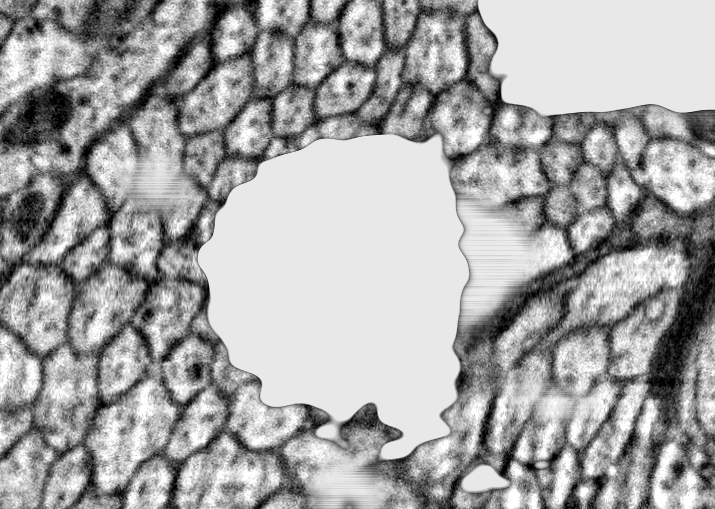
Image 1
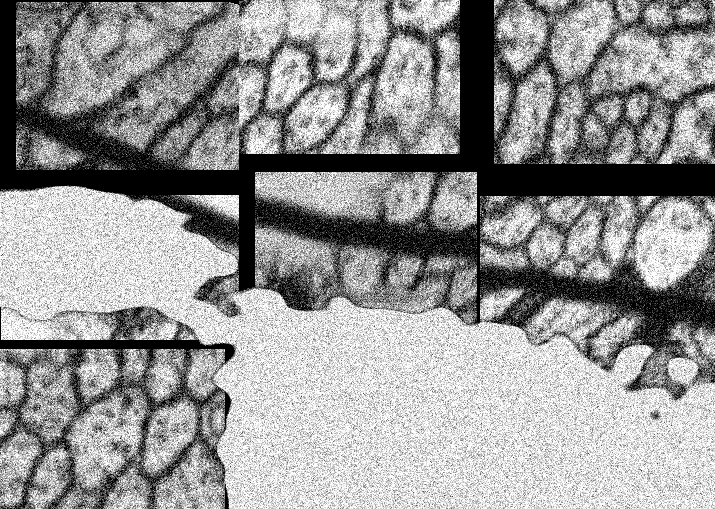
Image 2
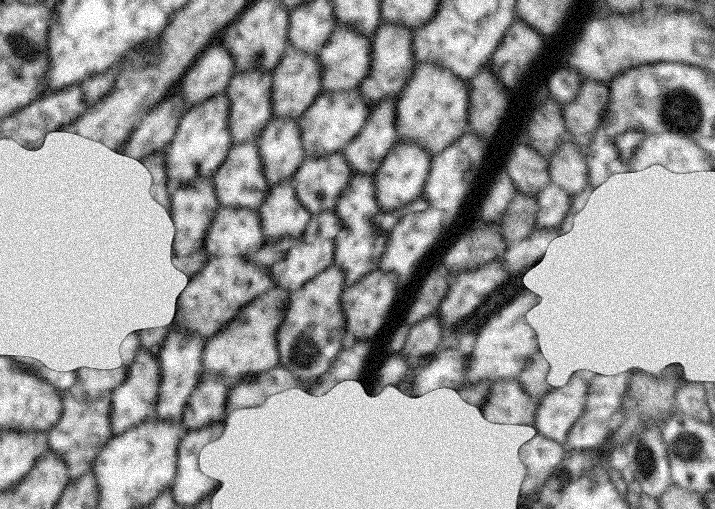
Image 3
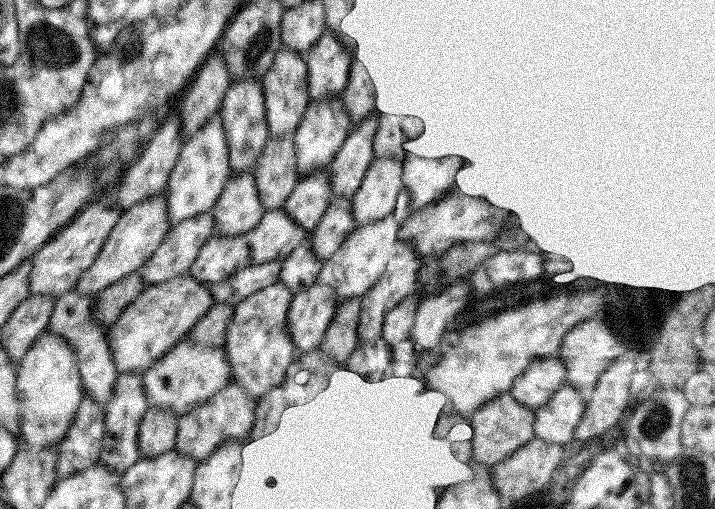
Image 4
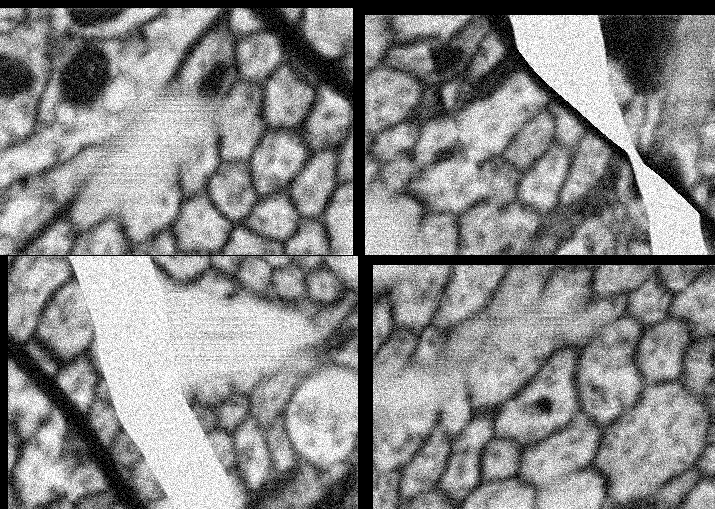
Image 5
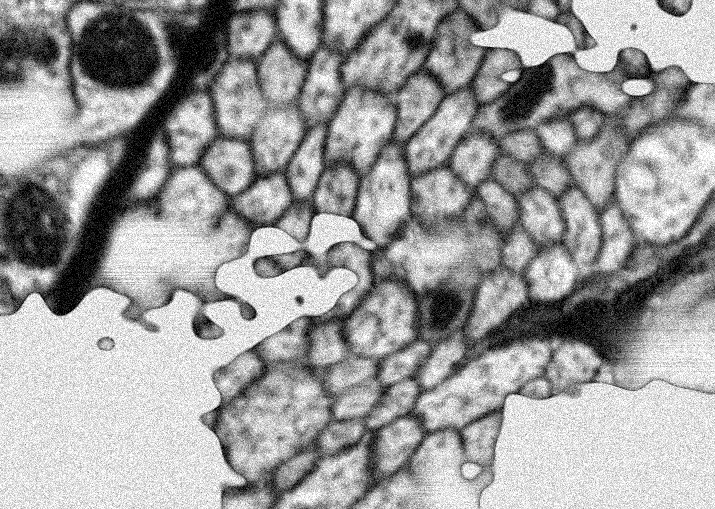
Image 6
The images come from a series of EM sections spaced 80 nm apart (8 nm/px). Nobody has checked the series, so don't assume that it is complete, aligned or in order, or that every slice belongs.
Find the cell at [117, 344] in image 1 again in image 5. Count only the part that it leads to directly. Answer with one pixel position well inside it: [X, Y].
[423, 473]

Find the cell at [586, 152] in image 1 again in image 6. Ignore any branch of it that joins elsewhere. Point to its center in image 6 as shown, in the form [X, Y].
[543, 220]

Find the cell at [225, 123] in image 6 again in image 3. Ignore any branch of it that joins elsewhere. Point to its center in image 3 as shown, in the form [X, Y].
[296, 82]

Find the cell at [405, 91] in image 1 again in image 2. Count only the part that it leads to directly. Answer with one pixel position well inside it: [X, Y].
[408, 199]

